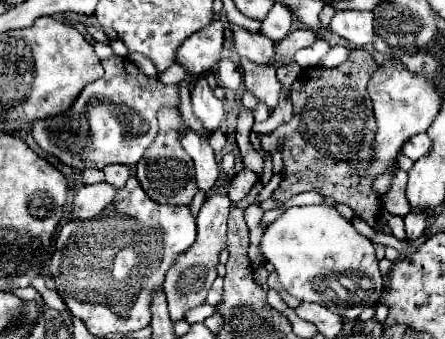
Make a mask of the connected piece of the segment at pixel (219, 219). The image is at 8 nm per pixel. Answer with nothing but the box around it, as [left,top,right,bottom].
[163,192,231,322]

